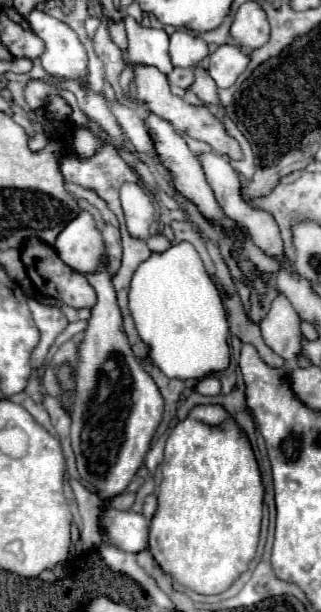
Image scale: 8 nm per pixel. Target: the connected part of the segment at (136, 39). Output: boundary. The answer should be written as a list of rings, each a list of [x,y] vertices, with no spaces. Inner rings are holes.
[[[132,16],[124,18],[128,32],[128,58],[132,64],[145,64],[158,68],[162,74],[170,74],[170,58],[166,54],[168,34],[164,30],[144,28]]]

